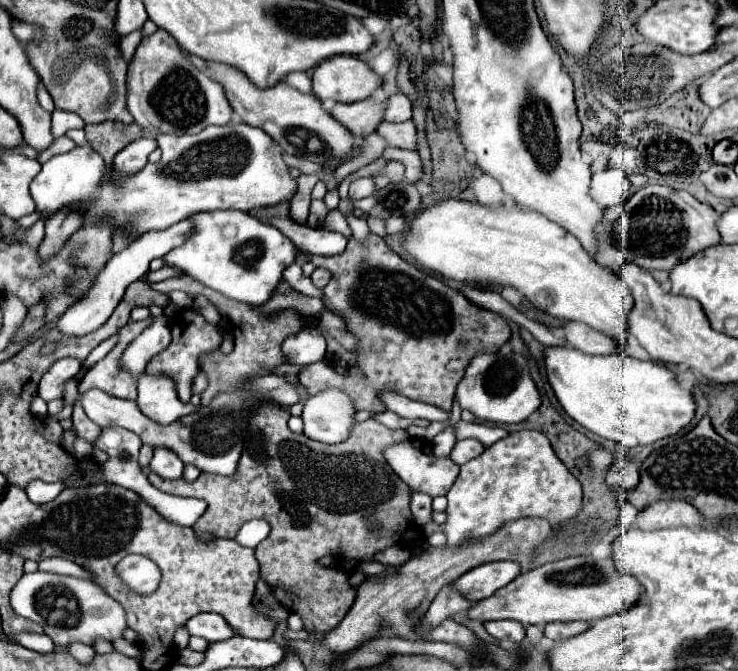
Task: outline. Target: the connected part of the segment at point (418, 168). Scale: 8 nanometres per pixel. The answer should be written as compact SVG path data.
M390 147L390 149L384 151L382 157L388 159L388 161L392 161L392 159L394 159L394 161L402 161L402 163L406 165L406 179L408 179L410 183L420 181L422 175L424 175L424 171L422 171L422 161L420 161L420 157L418 157L416 151L404 151L404 149L394 149L394 147Z

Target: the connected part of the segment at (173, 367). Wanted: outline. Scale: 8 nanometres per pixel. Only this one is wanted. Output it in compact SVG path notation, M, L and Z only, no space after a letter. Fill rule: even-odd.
M182 309L176 313L172 325L172 341L170 345L160 351L156 357L152 357L152 361L148 363L148 373L164 373L170 375L176 381L178 387L178 397L182 403L188 403L192 397L192 383L194 377L200 371L200 357L204 353L212 353L220 347L222 343L222 333L218 331L218 327L214 323L208 323L200 313L194 313L194 309Z

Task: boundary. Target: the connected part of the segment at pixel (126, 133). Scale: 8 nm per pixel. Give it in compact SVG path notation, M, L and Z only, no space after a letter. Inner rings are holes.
M118 121L86 125L84 131L86 131L86 139L88 139L90 147L104 157L104 163L108 167L112 167L116 153L120 153L120 149L124 149L124 145L130 145L132 141L136 141L138 137L144 135L144 129L140 129L140 125L136 125L136 123L124 125Z

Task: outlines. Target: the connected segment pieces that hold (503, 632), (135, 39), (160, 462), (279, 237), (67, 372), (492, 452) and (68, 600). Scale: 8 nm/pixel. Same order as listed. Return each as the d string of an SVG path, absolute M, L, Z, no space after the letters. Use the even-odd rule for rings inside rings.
M488 621L488 623L484 623L484 627L498 641L502 641L502 639L522 641L526 637L524 627L518 621Z
M142 30L134 31L122 38L120 40L120 49L122 51L122 56L126 59L126 62L129 63L135 53L136 47L139 45L142 40Z
M154 449L150 467L154 473L158 473L164 479L178 479L178 477L182 477L184 463L170 449Z
M210 211L192 215L194 233L190 239L164 257L164 265L176 267L202 281L206 287L252 305L262 305L272 297L282 271L296 261L296 245L276 227L264 225L250 213Z
M72 357L57 360L43 375L38 387L38 395L50 403L54 399L60 399L64 393L66 381L74 379L74 375L80 371L80 361Z
M518 431L518 433L510 433L510 437L494 443L480 457L460 467L460 475L456 477L446 499L448 499L448 509L446 509L448 521L444 525L428 523L422 527L422 533L430 535L434 531L444 531L448 537L448 545L460 545L470 539L486 537L494 533L502 523L516 517L538 515L538 517L546 517L552 523L552 527L558 527L560 523L572 519L580 511L582 487L578 479L566 469L566 465L556 457L546 435L542 435L540 431Z
M44 571L24 573L10 593L10 603L18 615L40 623L44 633L60 649L66 649L72 641L92 645L96 637L112 641L116 637L122 637L122 631L128 627L122 605L106 595L106 591L90 579L64 577Z

